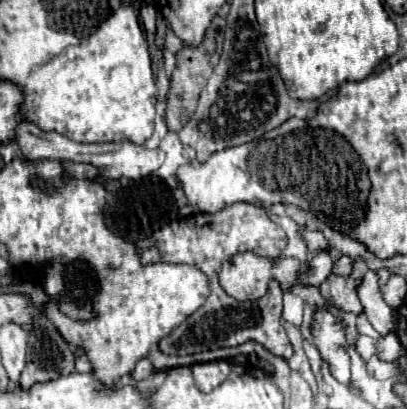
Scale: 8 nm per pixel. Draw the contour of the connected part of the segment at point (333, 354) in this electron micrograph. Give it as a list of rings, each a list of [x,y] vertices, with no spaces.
[[[327,308],[317,312],[313,318],[315,318],[315,346],[321,358],[329,364],[331,374],[341,384],[349,386],[351,372],[349,372],[347,338],[345,328],[339,322],[339,312],[335,308]]]

